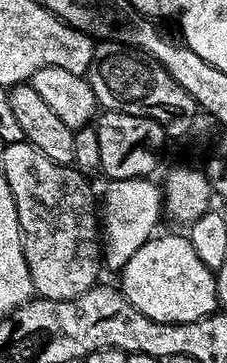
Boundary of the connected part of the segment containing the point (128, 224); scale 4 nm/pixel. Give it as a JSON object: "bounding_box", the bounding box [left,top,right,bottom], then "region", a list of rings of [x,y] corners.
{"bounding_box":[100,177,164,271],"region":[[[150,177],[120,179],[107,184],[106,194],[100,197],[100,229],[102,255],[107,270],[120,271],[155,236],[158,220],[164,217],[164,189]]]}

